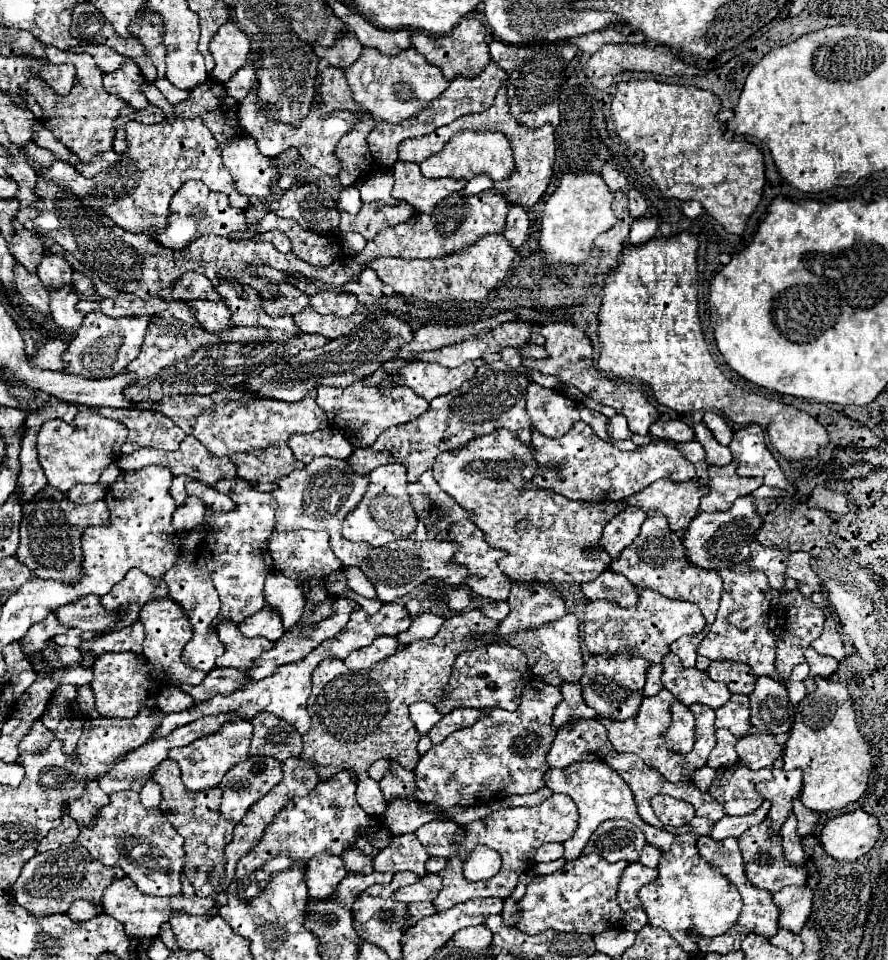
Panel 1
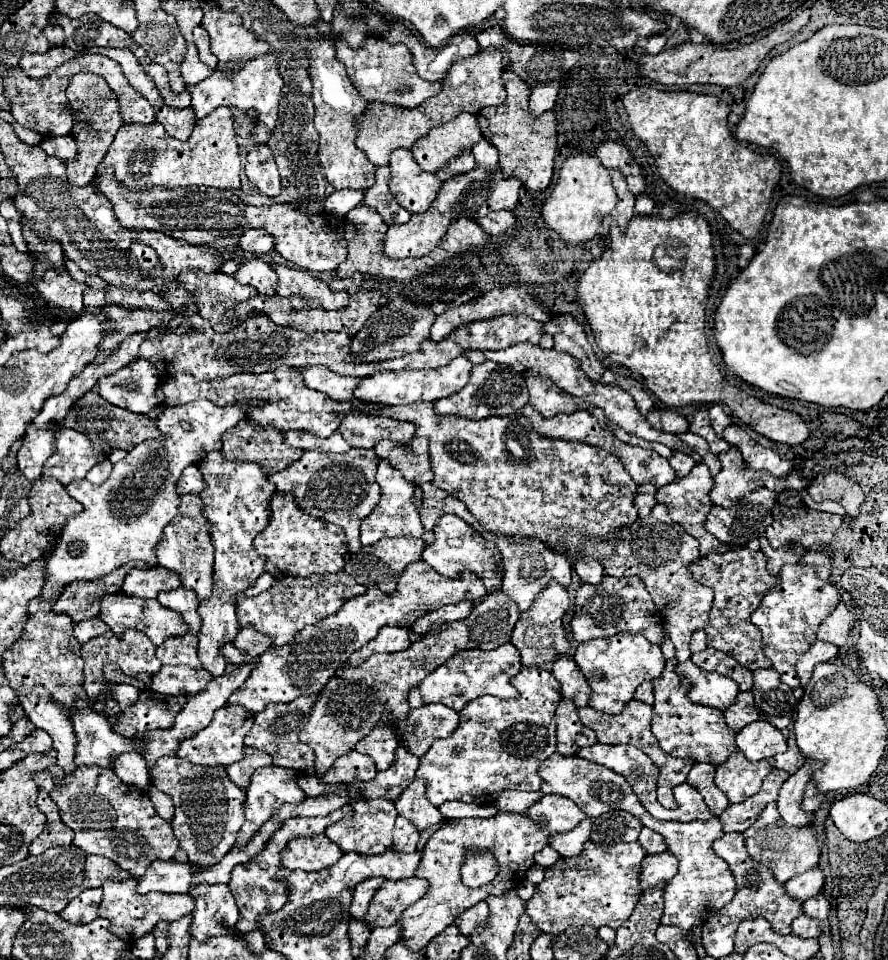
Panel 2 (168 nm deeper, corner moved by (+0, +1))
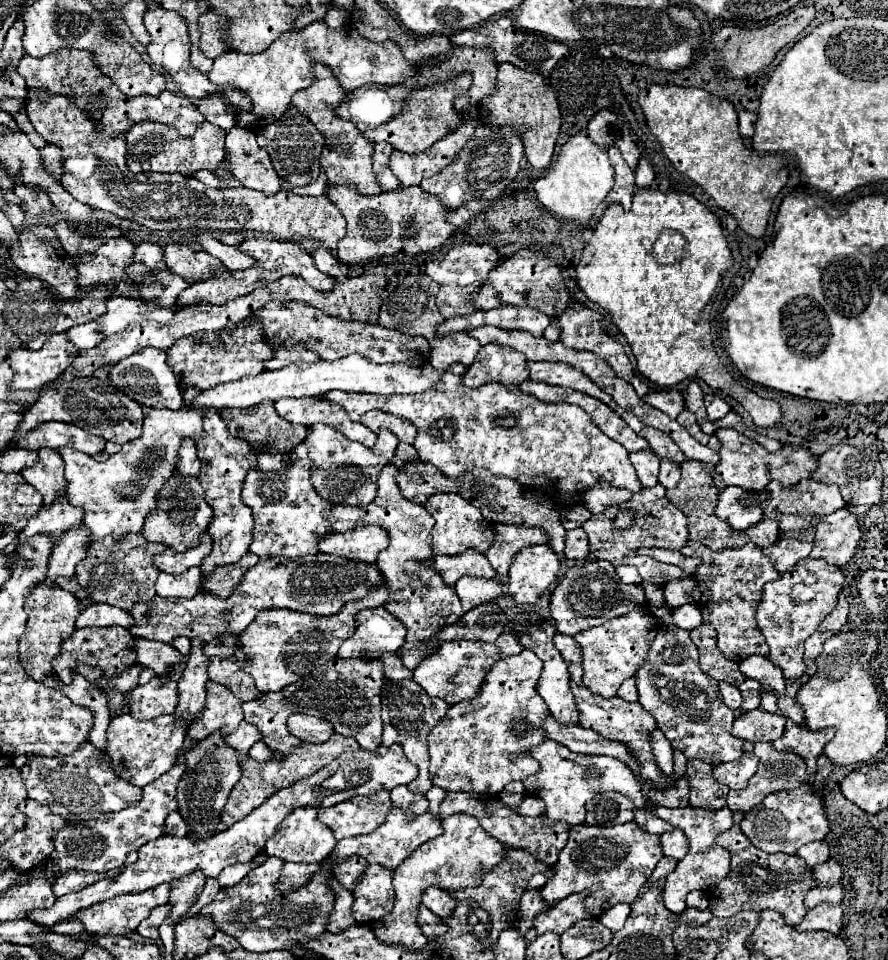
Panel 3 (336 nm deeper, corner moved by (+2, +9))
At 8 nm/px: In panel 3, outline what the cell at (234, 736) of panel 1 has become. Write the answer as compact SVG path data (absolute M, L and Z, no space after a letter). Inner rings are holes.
M211 681L209 685L205 685L205 691L207 691L207 703L203 715L187 731L191 739L199 741L209 737L217 729L221 729L223 735L229 735L243 721L241 713L243 701L237 699L227 687Z

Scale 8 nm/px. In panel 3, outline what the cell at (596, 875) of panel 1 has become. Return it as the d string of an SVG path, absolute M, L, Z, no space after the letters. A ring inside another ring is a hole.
M635 821L613 827L577 825L571 829L565 849L559 853L555 875L541 889L541 897L551 907L571 893L589 891L585 907L599 917L607 907L617 903L631 903L645 881L651 877L655 865L663 857L661 841L657 835L647 833Z

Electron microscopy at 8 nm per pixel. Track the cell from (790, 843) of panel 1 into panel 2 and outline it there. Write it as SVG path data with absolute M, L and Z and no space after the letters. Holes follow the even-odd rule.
M807 761L803 767L799 767L799 771L795 775L791 775L783 783L783 787L779 791L779 799L777 799L777 809L779 809L779 813L787 825L807 827L807 823L811 821L811 815L801 811L801 799L803 799L805 785L809 783L811 773L815 769L819 769L819 763Z

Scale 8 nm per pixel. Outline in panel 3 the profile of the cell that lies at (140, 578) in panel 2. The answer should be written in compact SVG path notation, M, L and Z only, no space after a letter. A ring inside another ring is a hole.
M205 531L205 537L201 539L201 545L197 545L197 549L187 549L185 553L173 553L173 549L165 549L163 553L159 553L155 557L155 567L159 571L165 573L183 573L193 565L201 565L201 561L211 553L213 545L211 545L211 537Z

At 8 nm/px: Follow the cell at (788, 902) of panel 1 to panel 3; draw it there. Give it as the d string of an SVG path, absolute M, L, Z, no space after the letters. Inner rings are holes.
M813 841L813 843L807 843L803 845L799 851L797 851L799 857L803 857L807 861L807 867L815 867L823 861L829 859L829 845L827 841Z

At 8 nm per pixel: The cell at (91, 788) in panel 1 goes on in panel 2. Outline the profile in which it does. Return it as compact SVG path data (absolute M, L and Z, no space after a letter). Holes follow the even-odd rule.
M33 599L29 603L29 621L19 637L19 641L13 643L13 647L7 651L5 655L5 677L9 679L9 683L13 683L13 689L19 689L19 699L21 699L21 707L25 709L29 721L35 723L35 727L47 731L53 739L53 747L57 749L57 765L65 771L65 775L71 775L77 765L75 765L75 729L71 723L71 717L75 713L79 713L79 707L75 705L75 699L87 699L87 693L83 689L83 659L79 655L81 643L73 637L73 621L67 615L57 615L51 609L51 603Z

